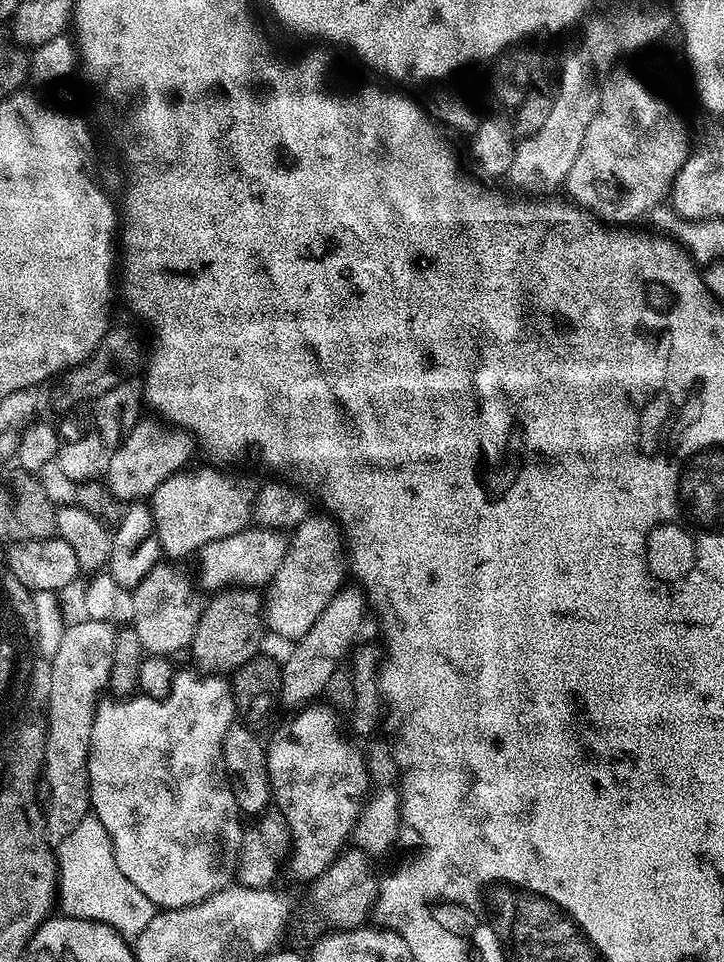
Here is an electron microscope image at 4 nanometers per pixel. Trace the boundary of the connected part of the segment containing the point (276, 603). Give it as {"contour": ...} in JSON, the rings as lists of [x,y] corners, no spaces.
{"contour":[[[310,515],[307,519],[300,522],[297,527],[292,530],[288,552],[284,556],[283,561],[279,564],[278,570],[272,576],[268,584],[268,596],[266,592],[264,624],[278,636],[290,640],[297,641],[314,626],[314,622],[318,620],[318,616],[322,614],[322,610],[326,608],[328,602],[337,594],[345,583],[344,572],[346,576],[346,566],[344,563],[344,542],[338,538],[339,525],[329,516]]]}

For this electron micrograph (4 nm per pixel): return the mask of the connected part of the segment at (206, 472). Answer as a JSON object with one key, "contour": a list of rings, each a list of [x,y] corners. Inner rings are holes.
{"contour":[[[216,468],[192,471],[181,470],[166,478],[150,497],[154,531],[160,537],[161,553],[168,558],[197,553],[205,544],[244,531],[252,520],[252,504],[258,491],[256,484]]]}

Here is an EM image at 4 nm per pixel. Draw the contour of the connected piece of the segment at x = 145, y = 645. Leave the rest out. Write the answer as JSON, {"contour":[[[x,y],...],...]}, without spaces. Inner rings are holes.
{"contour":[[[161,562],[153,566],[150,574],[138,582],[138,586],[131,589],[134,604],[134,614],[130,626],[138,634],[143,651],[149,656],[175,657],[175,652],[180,652],[191,645],[194,630],[198,626],[198,618],[202,607],[202,600],[196,597],[196,592],[184,581],[184,576],[175,568],[175,563]]]}

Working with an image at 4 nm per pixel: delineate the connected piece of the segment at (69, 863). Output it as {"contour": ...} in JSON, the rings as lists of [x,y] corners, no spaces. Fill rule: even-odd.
{"contour":[[[95,814],[82,818],[70,836],[58,845],[58,908],[63,915],[76,920],[109,924],[125,938],[140,936],[152,921],[153,904],[122,874],[114,858],[110,834]]]}

